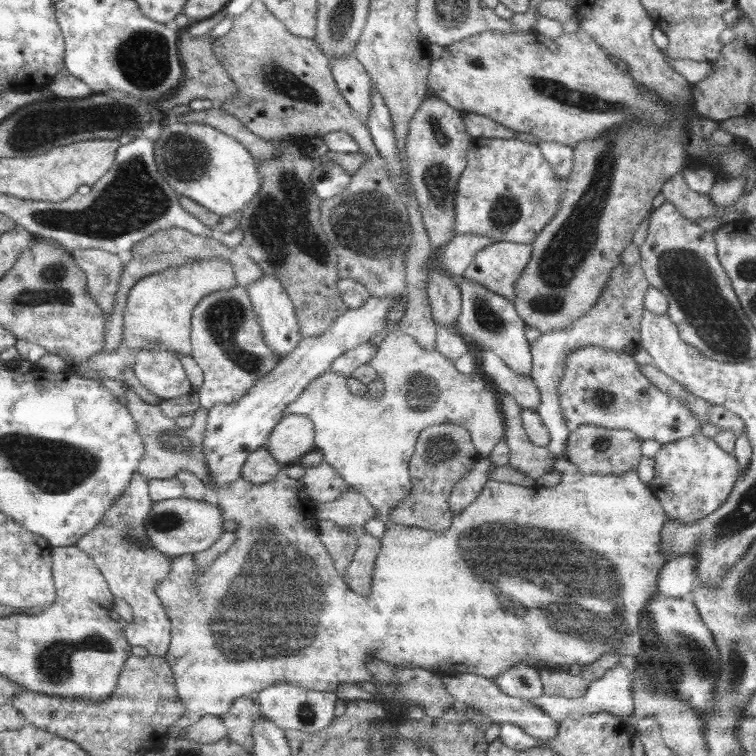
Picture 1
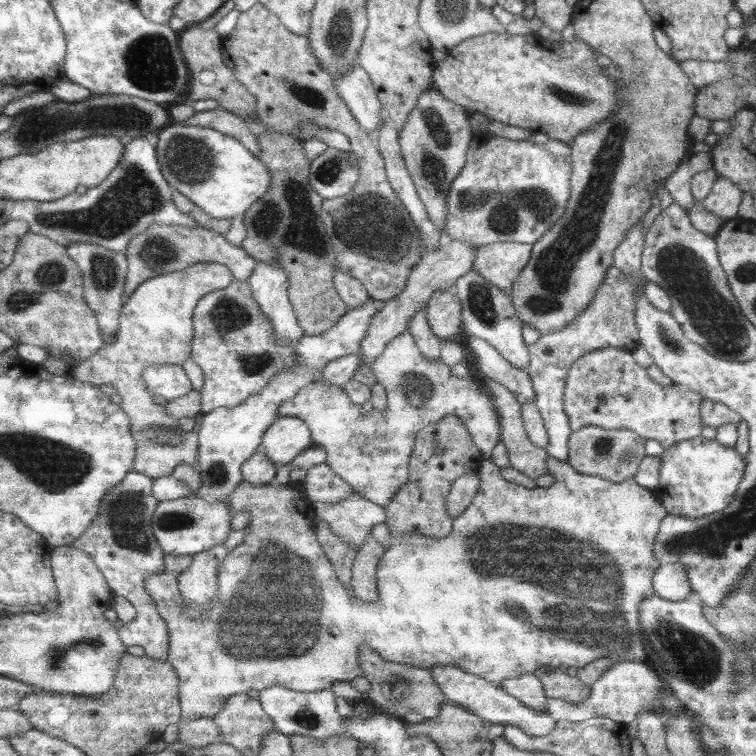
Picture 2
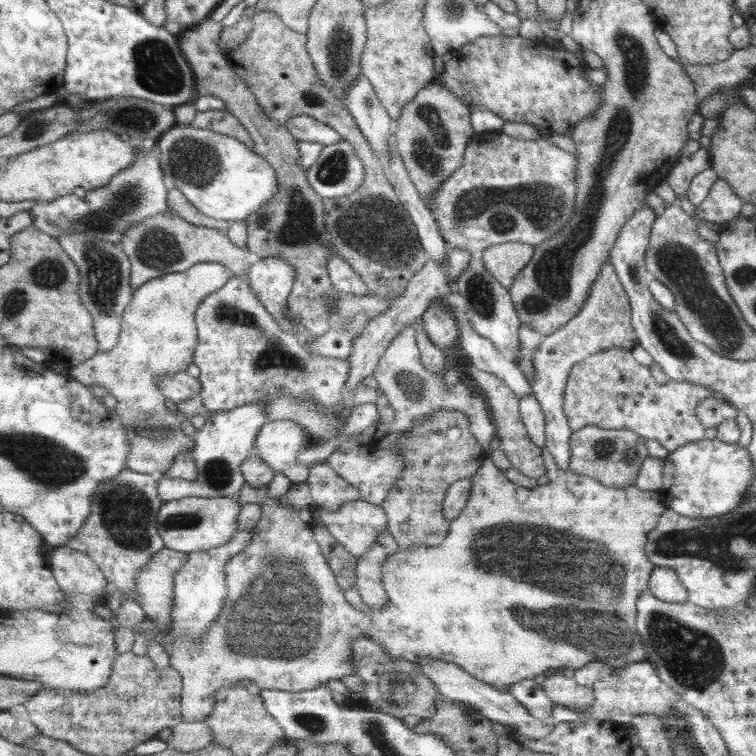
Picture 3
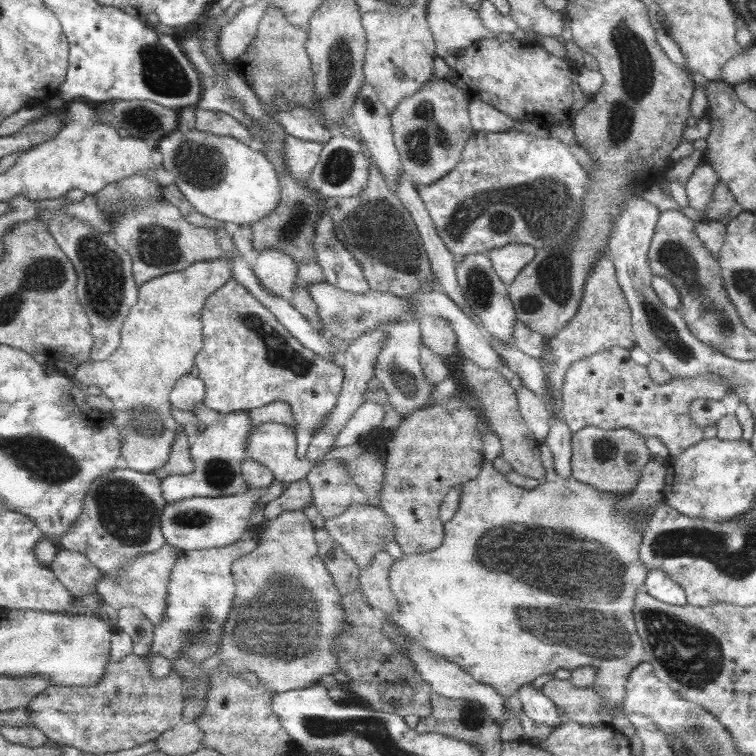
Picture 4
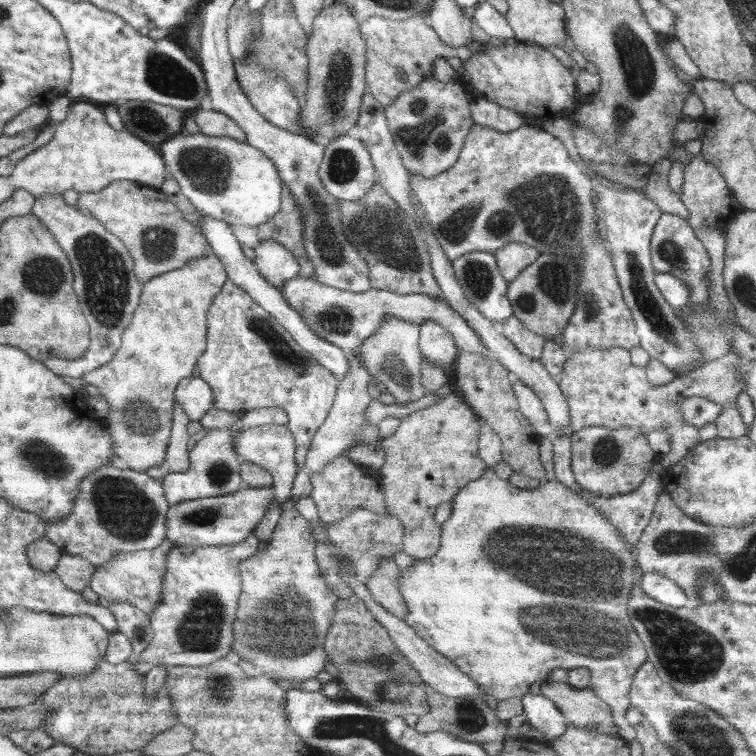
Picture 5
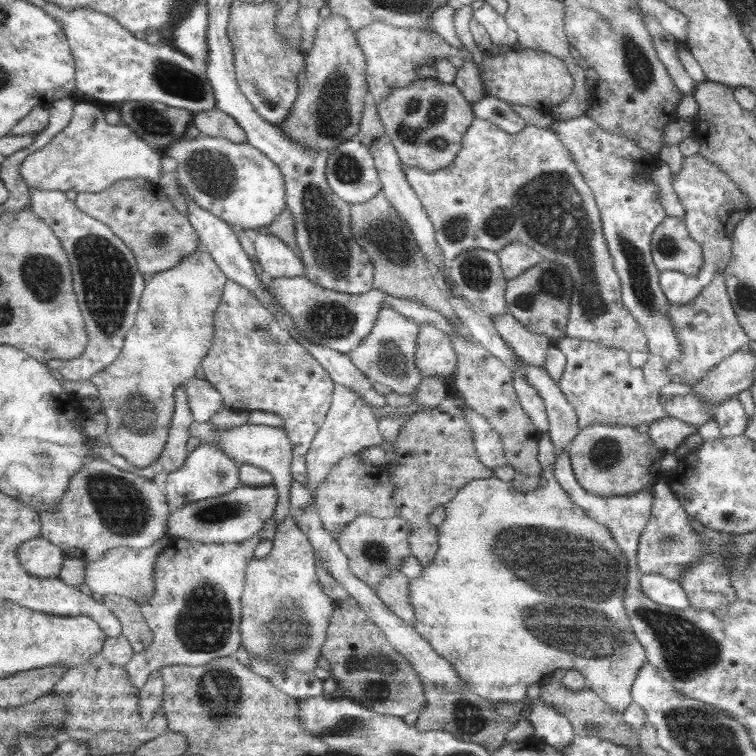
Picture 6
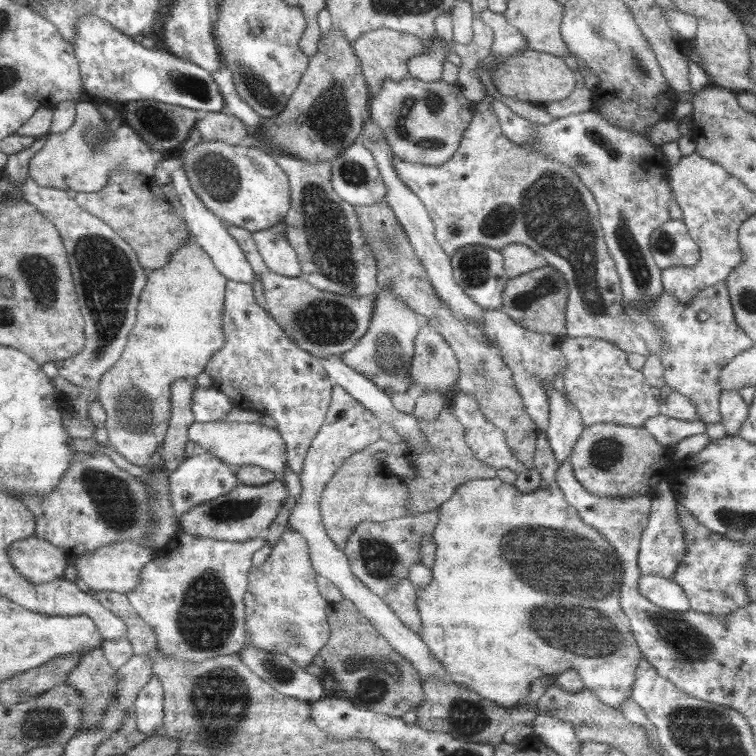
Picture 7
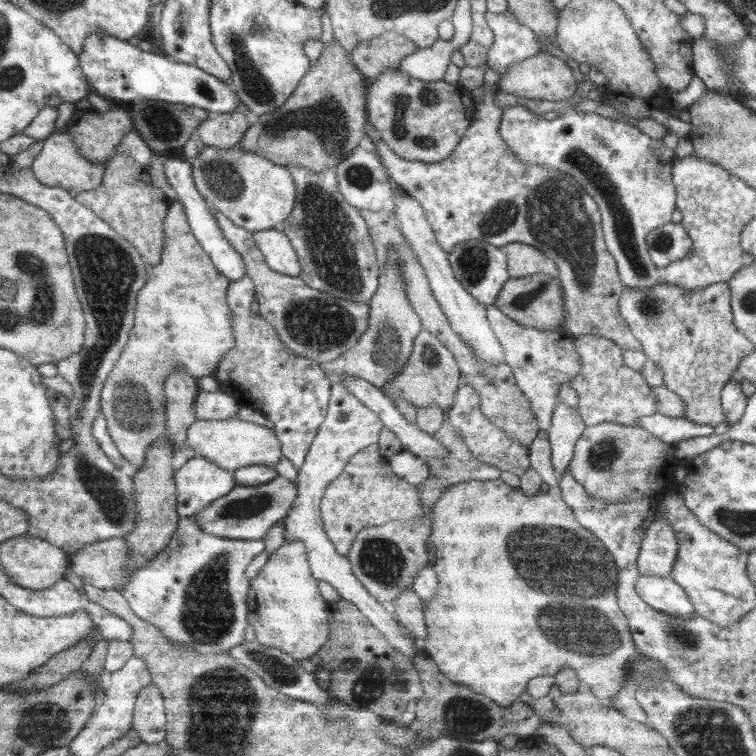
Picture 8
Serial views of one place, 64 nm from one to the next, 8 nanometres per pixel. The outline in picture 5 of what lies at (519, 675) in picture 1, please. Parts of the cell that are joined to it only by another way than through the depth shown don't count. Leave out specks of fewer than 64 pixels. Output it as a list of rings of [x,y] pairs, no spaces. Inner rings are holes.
[[[530,690],[521,698],[527,723],[543,734],[547,743],[563,735],[568,726],[567,719],[555,704],[542,694],[531,694]]]

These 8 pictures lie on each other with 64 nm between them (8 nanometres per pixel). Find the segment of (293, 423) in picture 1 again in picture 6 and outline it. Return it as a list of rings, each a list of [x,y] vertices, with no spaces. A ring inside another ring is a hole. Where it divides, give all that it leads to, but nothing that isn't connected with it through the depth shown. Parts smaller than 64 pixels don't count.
[[[193,422],[189,426],[190,436],[199,438],[200,441],[216,441],[219,449],[230,458],[236,460],[239,464],[253,464],[257,467],[267,470],[273,476],[273,485],[277,488],[278,500],[275,506],[273,518],[276,524],[282,524],[282,521],[289,515],[290,503],[289,494],[293,476],[291,473],[292,445],[288,441],[287,432],[283,427],[272,427],[257,424],[245,423],[230,429],[217,429],[212,423]]]

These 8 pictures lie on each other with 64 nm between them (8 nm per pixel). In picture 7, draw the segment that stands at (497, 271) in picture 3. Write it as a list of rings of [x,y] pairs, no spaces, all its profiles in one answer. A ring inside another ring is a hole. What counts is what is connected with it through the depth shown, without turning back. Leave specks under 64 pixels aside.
[[[508,244],[501,250],[504,268],[509,278],[516,278],[537,268],[547,266],[547,260],[524,244]]]

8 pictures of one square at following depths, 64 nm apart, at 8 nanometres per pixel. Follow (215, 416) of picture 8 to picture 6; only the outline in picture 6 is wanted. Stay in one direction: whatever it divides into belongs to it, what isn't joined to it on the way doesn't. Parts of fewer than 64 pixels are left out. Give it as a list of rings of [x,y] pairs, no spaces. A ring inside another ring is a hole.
[[[190,377],[182,386],[187,394],[193,422],[208,423],[218,410],[225,407],[221,394],[205,379]]]

